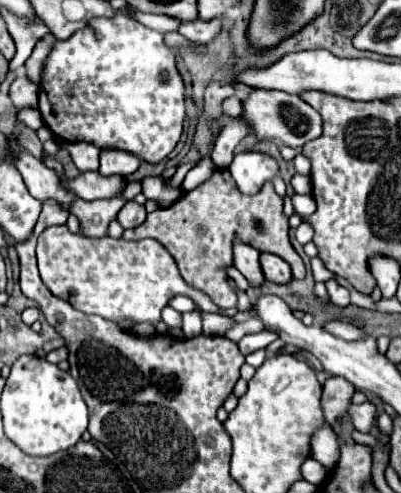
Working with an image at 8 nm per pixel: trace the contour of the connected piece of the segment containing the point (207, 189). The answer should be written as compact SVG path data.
M216 169L208 181L182 195L172 207L156 209L154 213L148 213L148 219L140 227L124 231L124 239L138 241L150 237L160 241L174 257L180 275L188 285L206 293L220 309L230 309L236 307L236 293L228 283L230 277L226 275L226 269L234 265L234 241L244 241L244 245L252 245L260 253L282 257L292 267L294 279L304 279L306 267L302 257L290 245L288 217L284 217L282 207L284 199L274 191L272 181L264 183L260 193L244 195L228 169Z

